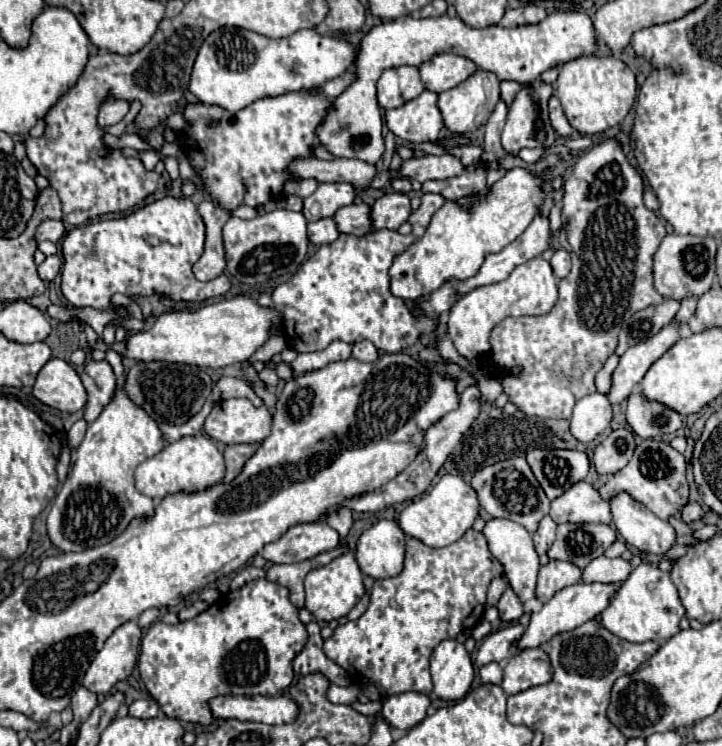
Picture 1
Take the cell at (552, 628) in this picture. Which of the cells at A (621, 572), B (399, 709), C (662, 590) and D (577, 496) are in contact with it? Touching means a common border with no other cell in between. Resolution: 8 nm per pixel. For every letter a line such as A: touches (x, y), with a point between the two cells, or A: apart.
A: touches (600, 582)
B: apart
C: touches (610, 601)
D: apart

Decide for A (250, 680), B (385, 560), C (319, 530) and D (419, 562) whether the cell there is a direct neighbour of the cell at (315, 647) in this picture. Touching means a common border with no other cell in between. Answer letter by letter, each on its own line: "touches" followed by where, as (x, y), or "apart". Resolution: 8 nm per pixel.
A: touches (307, 636)
B: apart
C: apart
D: touches (335, 662)

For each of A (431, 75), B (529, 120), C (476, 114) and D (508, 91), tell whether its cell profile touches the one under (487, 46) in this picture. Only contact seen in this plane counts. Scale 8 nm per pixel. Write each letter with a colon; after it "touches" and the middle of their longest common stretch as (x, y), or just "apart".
A: touches (453, 54)
B: touches (530, 81)
C: touches (491, 72)
D: touches (512, 80)

